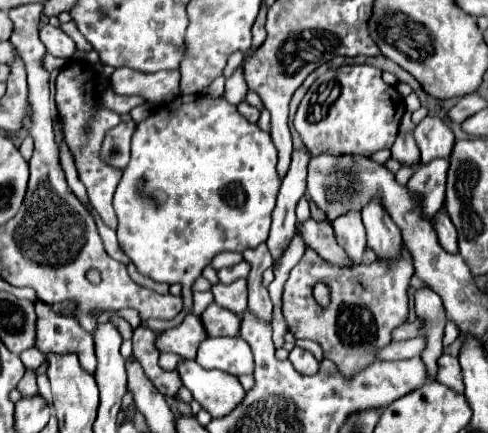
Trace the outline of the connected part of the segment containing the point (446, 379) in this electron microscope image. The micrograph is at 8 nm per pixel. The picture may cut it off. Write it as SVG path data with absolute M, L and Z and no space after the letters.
M442 354L438 368L440 368L438 370L438 382L448 386L450 390L454 390L456 394L462 394L464 392L464 382L462 382L462 370L460 370L458 358Z

